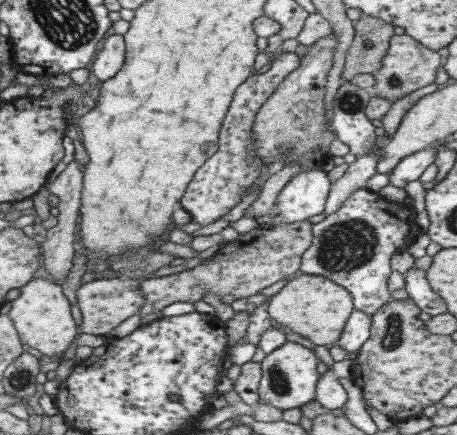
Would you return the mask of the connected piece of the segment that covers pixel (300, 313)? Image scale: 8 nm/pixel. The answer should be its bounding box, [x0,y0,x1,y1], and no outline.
[268,272,352,346]

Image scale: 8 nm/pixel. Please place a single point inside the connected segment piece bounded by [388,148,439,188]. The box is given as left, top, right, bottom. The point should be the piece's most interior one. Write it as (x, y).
(412, 166)

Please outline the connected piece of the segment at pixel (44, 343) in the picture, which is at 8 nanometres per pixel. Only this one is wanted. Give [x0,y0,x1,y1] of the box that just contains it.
[8,277,80,357]

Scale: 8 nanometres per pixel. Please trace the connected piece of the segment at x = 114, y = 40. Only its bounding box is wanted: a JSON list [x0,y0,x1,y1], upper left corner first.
[91,35,125,83]

